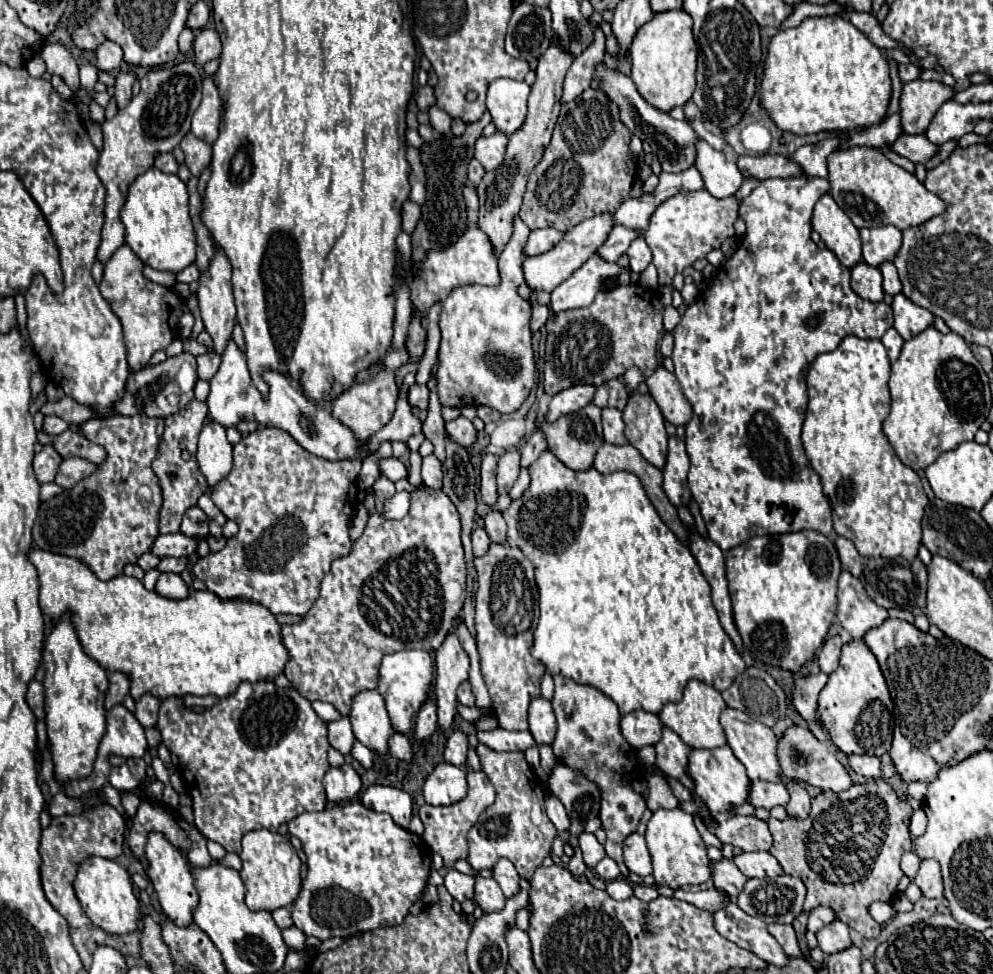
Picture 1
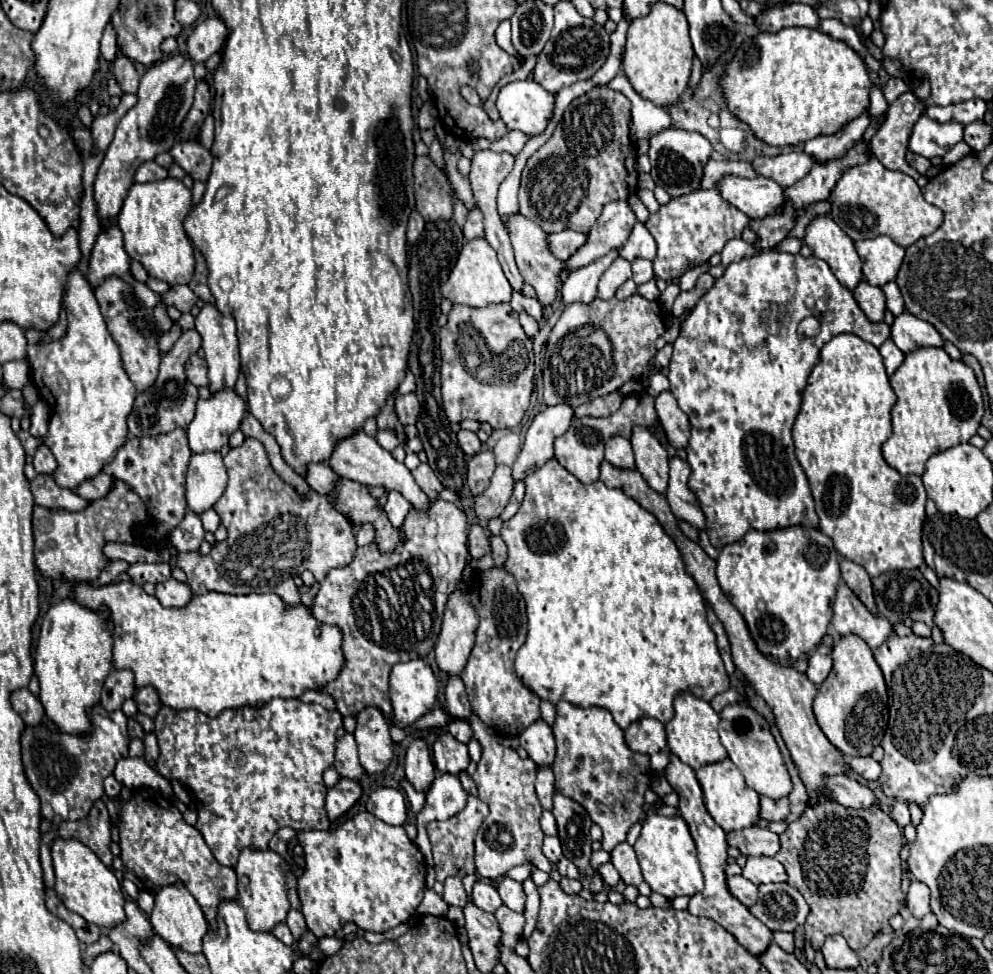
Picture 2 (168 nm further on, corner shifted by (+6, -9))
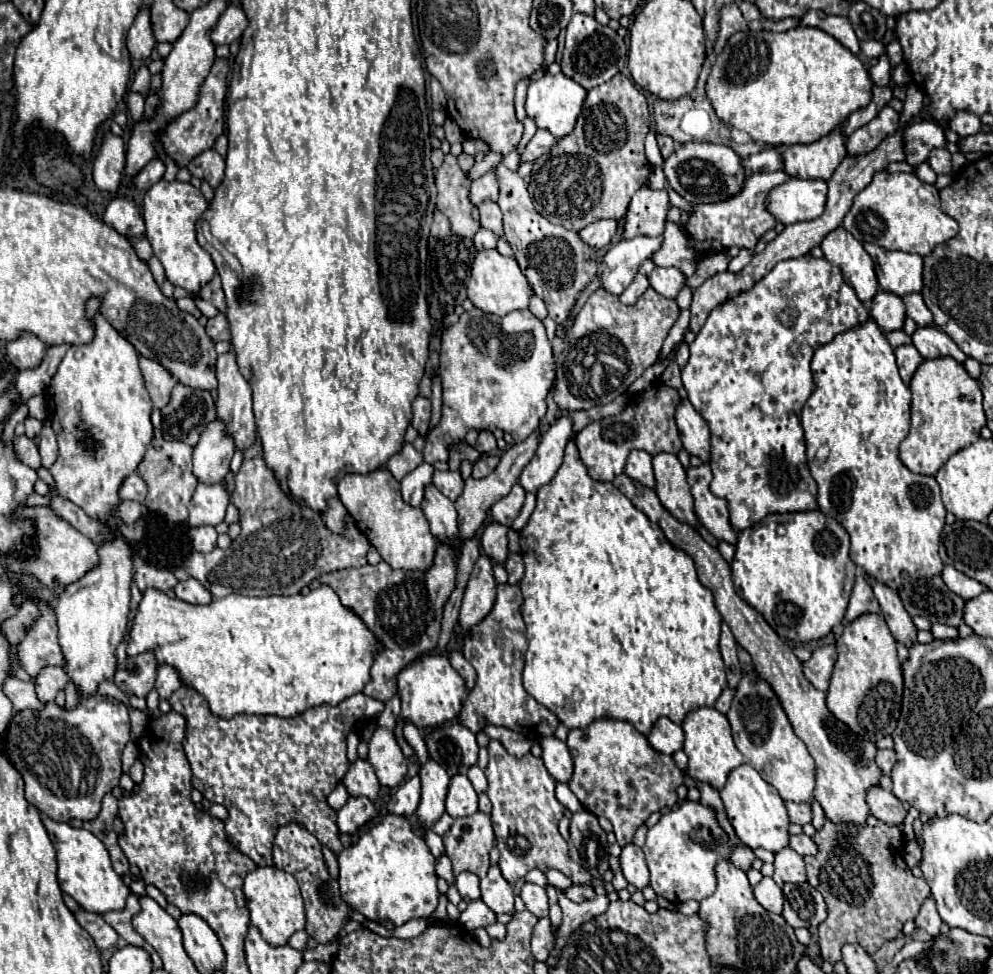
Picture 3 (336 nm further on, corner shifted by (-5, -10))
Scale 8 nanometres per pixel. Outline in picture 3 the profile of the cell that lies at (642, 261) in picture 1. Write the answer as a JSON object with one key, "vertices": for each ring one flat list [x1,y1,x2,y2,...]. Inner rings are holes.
{"vertices":[[655,268,649,276,651,288,665,298,677,298,681,288,687,284,685,274,679,268]]}

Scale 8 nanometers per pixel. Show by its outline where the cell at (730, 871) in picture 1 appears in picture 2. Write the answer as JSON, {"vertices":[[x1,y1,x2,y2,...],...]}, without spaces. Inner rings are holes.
{"vertices":[[734,875,734,877,728,877,728,879,726,879,726,885,728,885,728,891,730,891,740,903,744,903,746,907,756,903,758,887,756,887,752,881,744,879,742,875]]}

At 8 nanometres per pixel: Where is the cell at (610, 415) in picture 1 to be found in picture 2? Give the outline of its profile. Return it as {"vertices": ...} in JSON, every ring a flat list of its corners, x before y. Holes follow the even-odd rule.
{"vertices":[[612,435,606,441,606,461,610,461,616,467,622,467,622,469,632,469,634,453,632,453,630,441,622,435]]}

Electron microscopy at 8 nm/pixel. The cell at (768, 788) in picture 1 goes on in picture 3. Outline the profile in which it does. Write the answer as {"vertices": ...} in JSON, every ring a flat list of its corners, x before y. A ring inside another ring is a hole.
{"vertices":[[787,802,787,812,793,824,809,824,811,822,811,804,795,804,795,802]]}

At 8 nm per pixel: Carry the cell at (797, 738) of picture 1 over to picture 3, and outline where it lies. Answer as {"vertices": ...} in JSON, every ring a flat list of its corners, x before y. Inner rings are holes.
{"vertices":[[884,776,875,788,867,792,867,804,871,808,871,814,881,822,891,826,901,826,907,816,907,808,893,794,892,787,890,776]]}

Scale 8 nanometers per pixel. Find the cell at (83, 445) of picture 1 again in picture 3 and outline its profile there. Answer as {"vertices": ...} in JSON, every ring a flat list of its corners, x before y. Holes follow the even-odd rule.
{"vertices":[[153,438,145,460,141,462,137,474,147,482,149,494,145,498,145,506,151,512,163,514,169,522,185,522,187,520,187,506,189,500,195,492,195,476,191,472,191,454,193,448,187,446,185,442,167,442,167,440,157,440]]}

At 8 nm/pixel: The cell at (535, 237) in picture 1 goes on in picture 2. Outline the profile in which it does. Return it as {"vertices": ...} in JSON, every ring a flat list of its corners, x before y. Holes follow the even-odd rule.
{"vertices":[[564,229,560,233,548,235,548,249,556,259,568,259,584,243,584,239,586,239,584,233]]}

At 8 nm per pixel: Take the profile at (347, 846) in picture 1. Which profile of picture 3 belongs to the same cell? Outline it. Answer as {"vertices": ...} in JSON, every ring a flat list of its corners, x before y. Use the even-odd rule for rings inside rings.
{"vertices":[[385,816,357,844,343,848,337,862,343,900,369,920,391,920,395,926,401,926,411,918,429,918,437,908,435,858,403,816]]}

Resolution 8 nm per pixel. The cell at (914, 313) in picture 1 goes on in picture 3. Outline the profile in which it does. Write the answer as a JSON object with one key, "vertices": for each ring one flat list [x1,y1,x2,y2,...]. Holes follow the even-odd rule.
{"vertices":[[917,328,917,332,913,334,913,346,927,360,941,356,951,356,959,364,965,364,967,360,967,356,959,350,959,346,943,330,937,328]]}

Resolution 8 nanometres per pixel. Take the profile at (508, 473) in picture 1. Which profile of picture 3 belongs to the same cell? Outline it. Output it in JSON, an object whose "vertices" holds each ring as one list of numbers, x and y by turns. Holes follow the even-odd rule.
{"vertices":[[515,484,505,498,501,498,499,502,493,504,491,514,493,514,493,518,495,518,499,524,511,526,513,520,517,518,517,514,521,512,523,502,525,502,525,490,523,490,519,484]]}

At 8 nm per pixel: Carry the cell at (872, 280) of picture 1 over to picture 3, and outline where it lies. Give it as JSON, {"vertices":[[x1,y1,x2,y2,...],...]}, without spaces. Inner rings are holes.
{"vertices":[[879,290,871,300,871,318,875,318,875,322,883,332,903,330,907,308,899,296]]}

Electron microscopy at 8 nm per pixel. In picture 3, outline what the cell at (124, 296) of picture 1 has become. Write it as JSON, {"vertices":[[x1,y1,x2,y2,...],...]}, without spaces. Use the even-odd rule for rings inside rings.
{"vertices":[[143,356,139,358,139,366,155,408,165,408,171,400,171,390,175,386,171,374,167,374,167,370,163,370,163,366,159,366,157,362,151,362]]}

